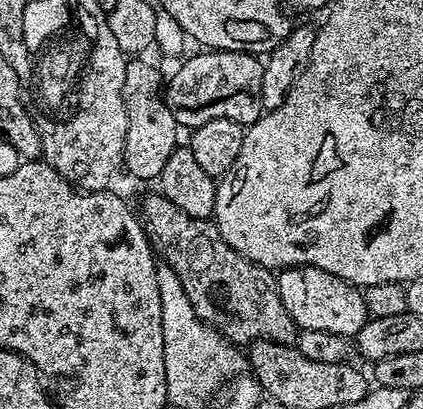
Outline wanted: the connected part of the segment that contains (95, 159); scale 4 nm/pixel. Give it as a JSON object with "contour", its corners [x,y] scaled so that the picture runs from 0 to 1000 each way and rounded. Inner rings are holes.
{"contour":[[[253,46],[236,51],[234,81],[241,103],[227,110],[232,125],[225,127],[215,169],[201,176],[206,191],[196,203],[191,259],[182,259],[180,274],[156,291],[111,289],[92,303],[99,389],[125,406],[135,425],[201,469],[239,469],[265,457],[262,438],[291,399],[300,315],[291,213],[303,139],[286,112],[277,112],[277,93],[267,93]]]}

